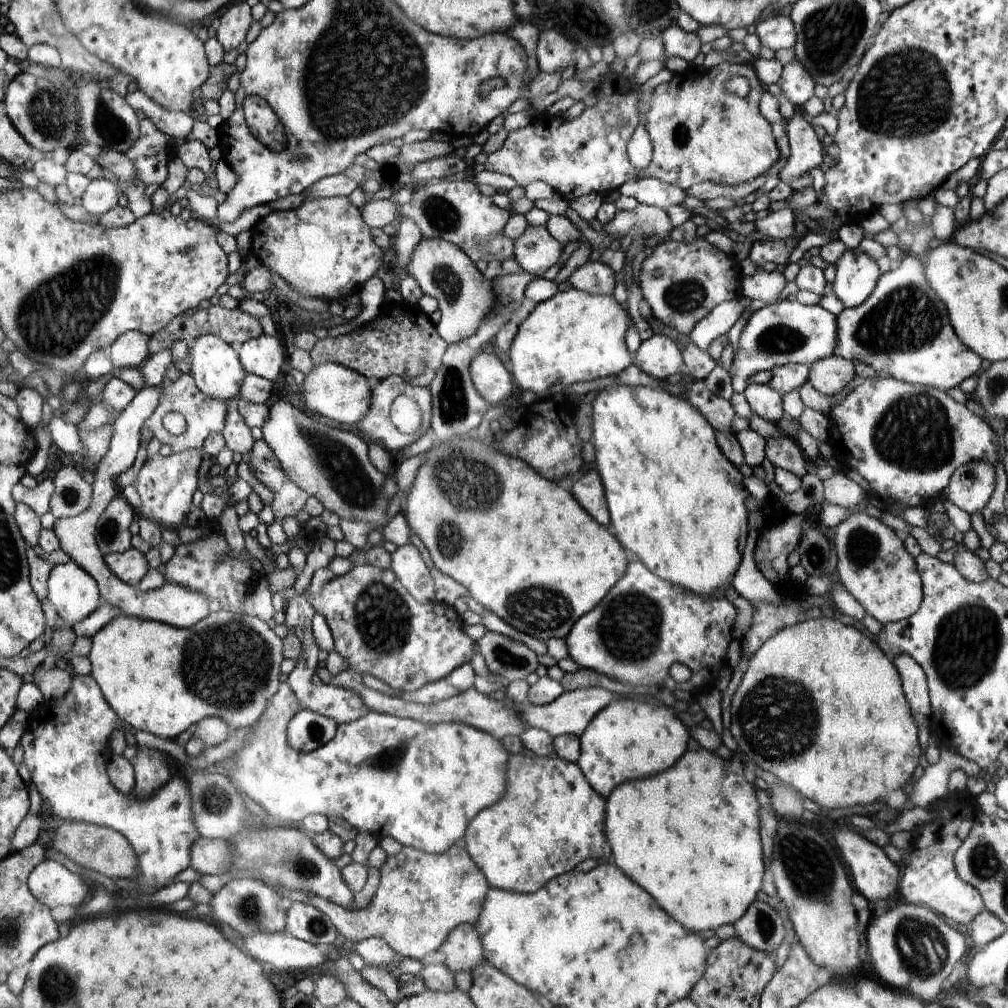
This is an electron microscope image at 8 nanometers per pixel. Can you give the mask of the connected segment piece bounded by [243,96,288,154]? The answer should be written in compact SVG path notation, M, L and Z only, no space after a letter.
M247 96L243 102L243 111L249 130L264 146L280 154L286 148L285 132L280 119L268 106L268 103L257 96Z

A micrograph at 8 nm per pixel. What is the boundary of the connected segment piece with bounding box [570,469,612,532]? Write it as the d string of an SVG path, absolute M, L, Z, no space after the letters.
M588 470L582 474L574 486L570 488L572 496L576 494L576 500L580 502L580 506L602 526L606 526L612 532L610 526L610 512L606 506L606 498L604 498L604 486L600 482L600 476L596 470Z

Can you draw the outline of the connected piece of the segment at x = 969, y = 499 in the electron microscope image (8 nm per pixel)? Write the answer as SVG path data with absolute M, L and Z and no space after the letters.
M970 461L955 470L944 497L970 515L980 512L992 498L996 479L994 465L986 461Z

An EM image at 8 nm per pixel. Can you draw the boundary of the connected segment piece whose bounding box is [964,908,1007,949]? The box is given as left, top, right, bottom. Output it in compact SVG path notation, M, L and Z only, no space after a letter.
M982 909L964 932L971 947L979 949L989 942L1000 938L1007 931L1007 926L996 918L988 909Z

